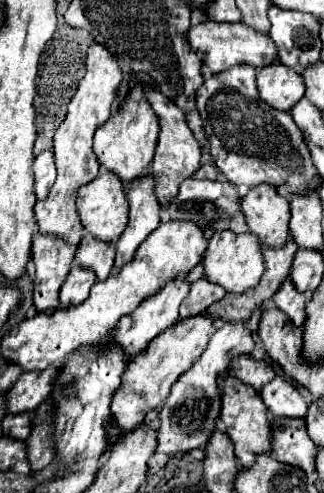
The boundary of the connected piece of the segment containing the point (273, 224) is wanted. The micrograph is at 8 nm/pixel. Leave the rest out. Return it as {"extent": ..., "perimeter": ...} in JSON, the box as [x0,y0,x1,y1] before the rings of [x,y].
{"extent":[241,185,289,247],"perimeter":[[[257,185],[241,201],[249,231],[267,247],[281,247],[289,237],[289,201],[271,185]]]}

